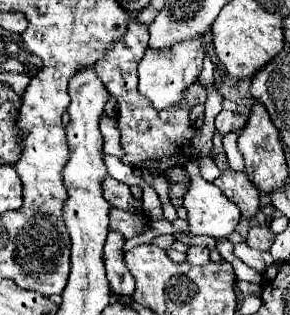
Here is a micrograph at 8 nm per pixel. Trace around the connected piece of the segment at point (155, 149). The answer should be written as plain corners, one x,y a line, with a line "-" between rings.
135,19
129,21
129,29
127,33
113,43
113,47
105,53
103,59
99,59
95,63
95,71
99,75
99,79
103,81
105,89
117,99
119,103
119,131
121,131
121,145
125,149
123,155
123,163
127,165
139,165
143,167
151,167
157,171
167,171
173,165
185,165
191,157
193,157
193,147
191,147
191,139
195,135
195,129
187,117
189,109
197,103
205,103
207,93
205,87
201,83
193,83
187,93
185,93
185,105
183,107
173,107
169,111
157,111
151,107
151,103
137,95
137,65
143,59
143,51
147,45
143,45
143,39
147,39
147,25
137,23

